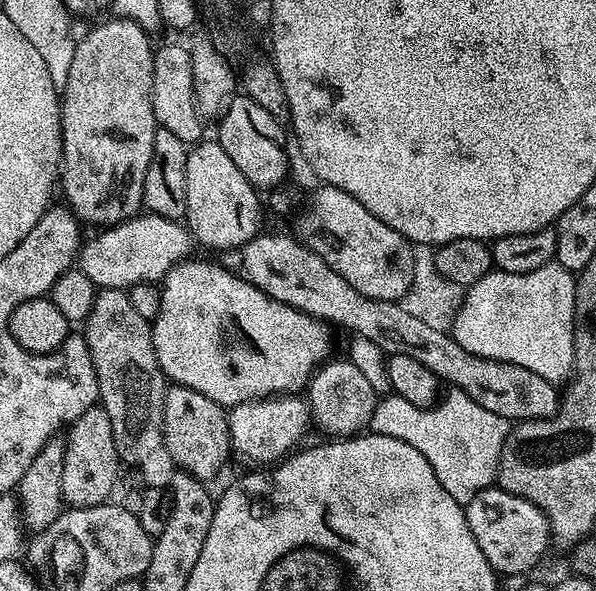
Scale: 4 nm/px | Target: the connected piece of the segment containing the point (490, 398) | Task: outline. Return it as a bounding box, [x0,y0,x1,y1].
[220,233,562,420]

